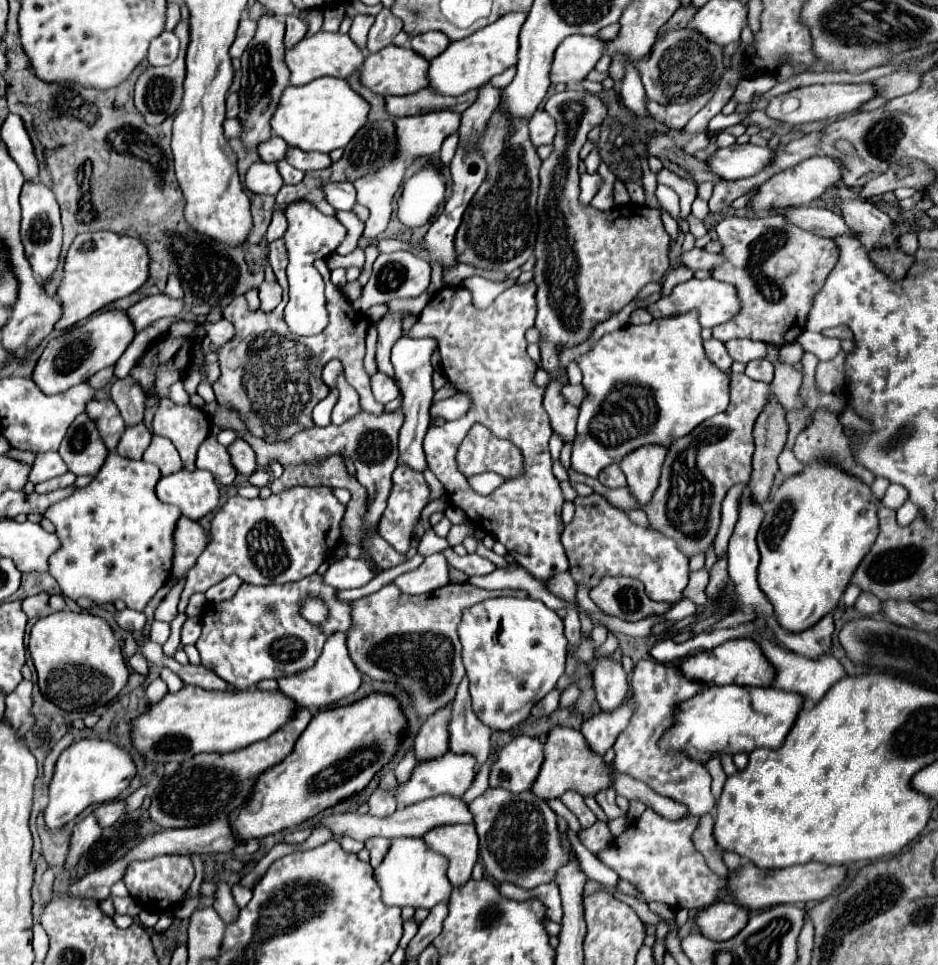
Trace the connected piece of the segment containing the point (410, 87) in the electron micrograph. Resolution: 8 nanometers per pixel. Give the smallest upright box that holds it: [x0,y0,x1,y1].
[361,44,429,96]

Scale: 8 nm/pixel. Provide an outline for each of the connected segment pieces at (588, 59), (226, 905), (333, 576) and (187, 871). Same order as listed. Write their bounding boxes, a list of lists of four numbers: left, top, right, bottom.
[[551,36,605,84],[213,880,239,922],[323,558,375,590],[123,854,195,910]]

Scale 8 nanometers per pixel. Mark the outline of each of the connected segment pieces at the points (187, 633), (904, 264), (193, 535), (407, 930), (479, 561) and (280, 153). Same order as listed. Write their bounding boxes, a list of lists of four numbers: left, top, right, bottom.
[[181,618,201,644],[871,248,913,280],[171,516,207,576],[399,918,419,948],[443,548,497,576],[257,136,287,162]]

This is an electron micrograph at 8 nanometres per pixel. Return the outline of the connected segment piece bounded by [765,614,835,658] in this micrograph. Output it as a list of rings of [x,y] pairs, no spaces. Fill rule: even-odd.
[[[831,614],[823,616],[817,624],[813,624],[811,628],[807,628],[807,630],[803,630],[799,634],[783,630],[779,626],[779,622],[777,622],[775,616],[767,618],[765,628],[769,628],[769,632],[777,634],[777,640],[781,644],[785,644],[787,648],[793,648],[795,652],[801,652],[801,654],[811,656],[811,658],[815,658],[815,656],[819,656],[819,654],[823,654],[823,652],[829,650],[829,646],[831,646],[831,634],[835,630]]]

